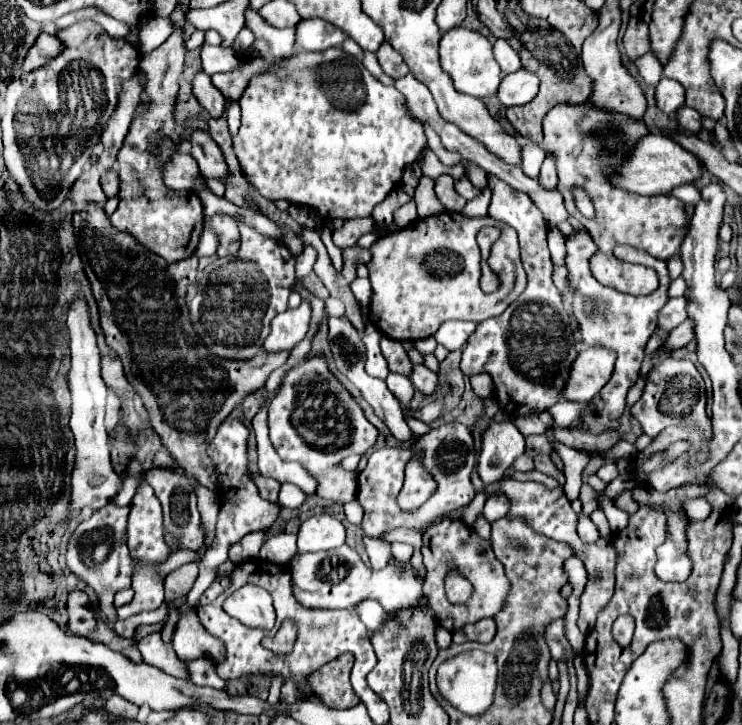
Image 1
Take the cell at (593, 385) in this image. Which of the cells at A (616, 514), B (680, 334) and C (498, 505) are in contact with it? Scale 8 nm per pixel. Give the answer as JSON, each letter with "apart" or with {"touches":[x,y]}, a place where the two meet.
{"A":"apart","B":"apart","C":"apart"}

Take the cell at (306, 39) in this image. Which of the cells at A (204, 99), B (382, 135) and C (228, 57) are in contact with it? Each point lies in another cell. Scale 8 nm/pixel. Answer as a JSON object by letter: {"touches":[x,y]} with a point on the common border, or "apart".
{"A":"apart","B":{"touches":[320,50]},"C":"apart"}

